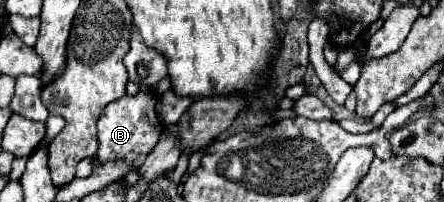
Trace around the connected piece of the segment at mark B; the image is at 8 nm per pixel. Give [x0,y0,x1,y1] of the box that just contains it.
[92,89,164,169]

